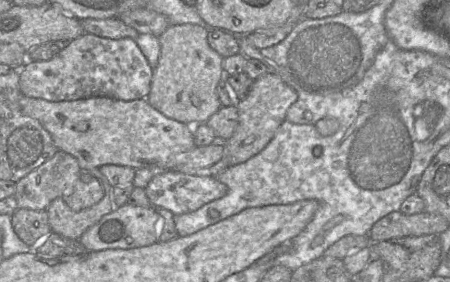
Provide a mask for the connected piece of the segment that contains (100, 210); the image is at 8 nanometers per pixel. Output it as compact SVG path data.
M98 168L81 171L82 176L91 175L103 188L102 200L87 209L73 211L63 198L56 198L47 208L51 232L68 239L79 240L83 233L94 226L100 219L114 210L113 187Z

